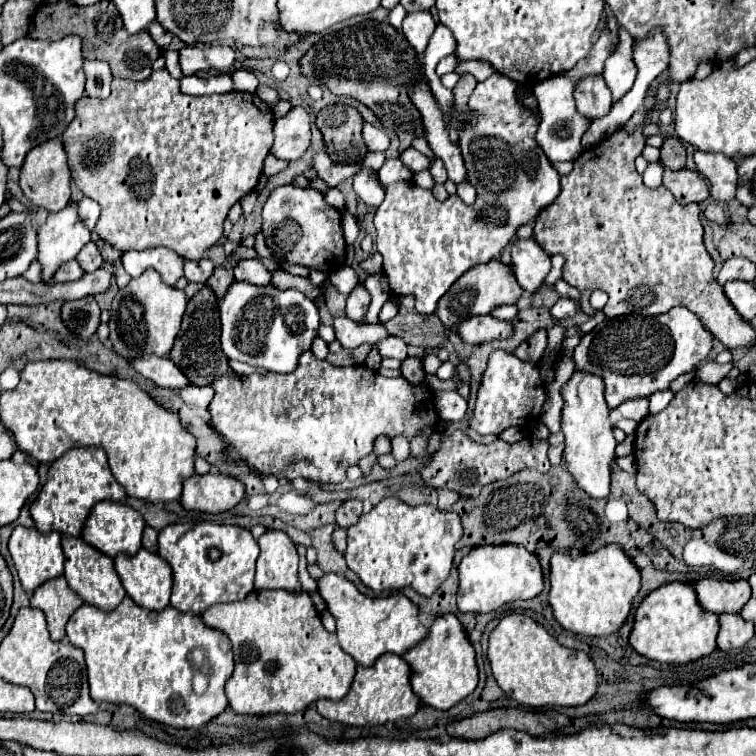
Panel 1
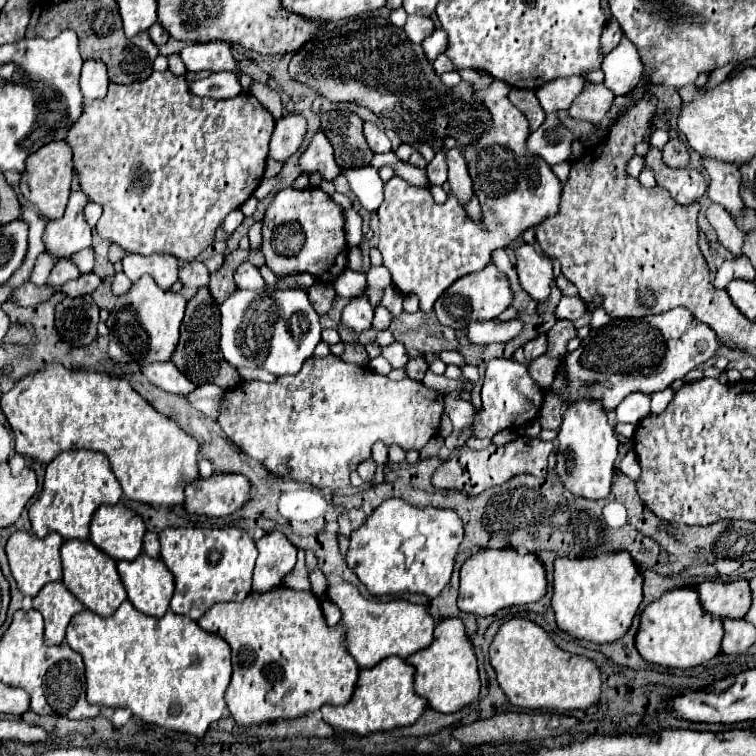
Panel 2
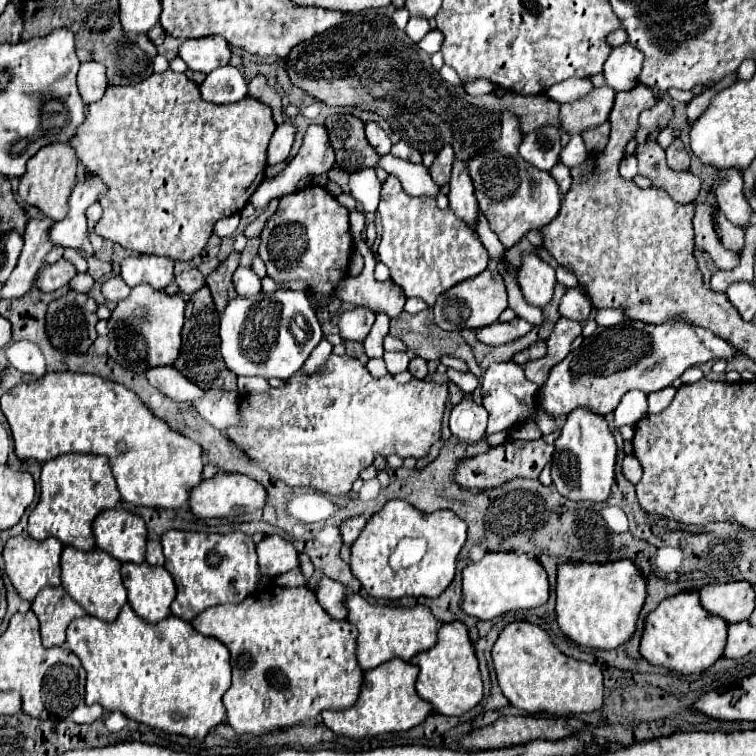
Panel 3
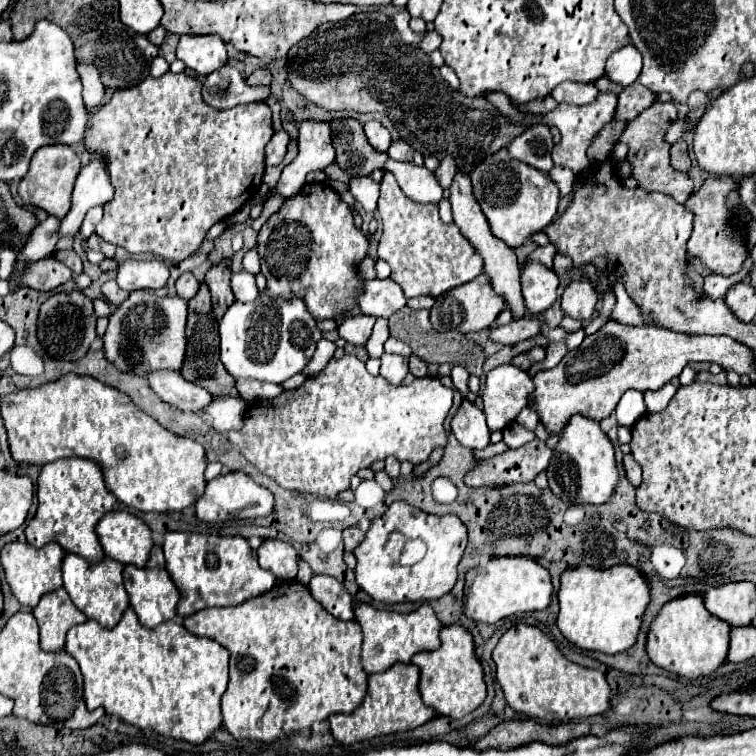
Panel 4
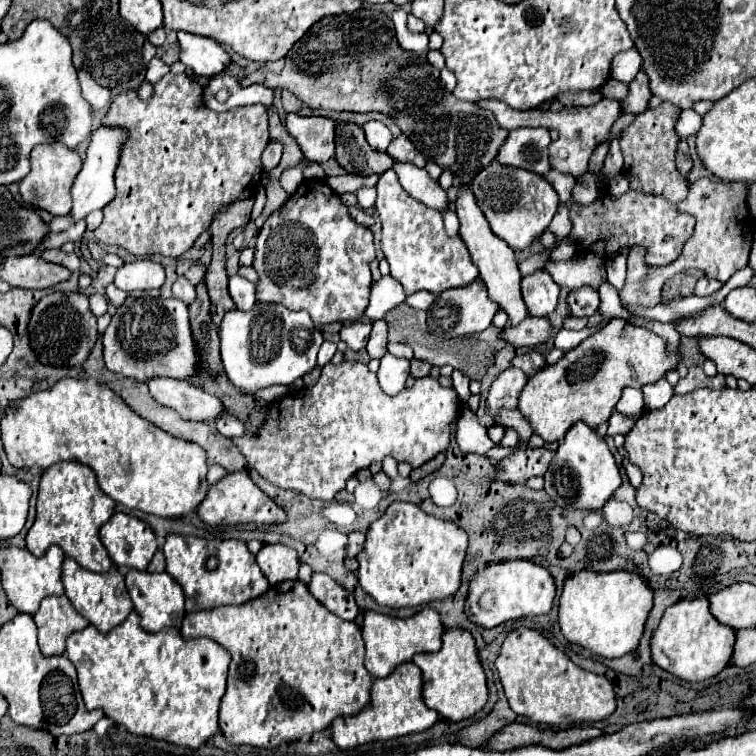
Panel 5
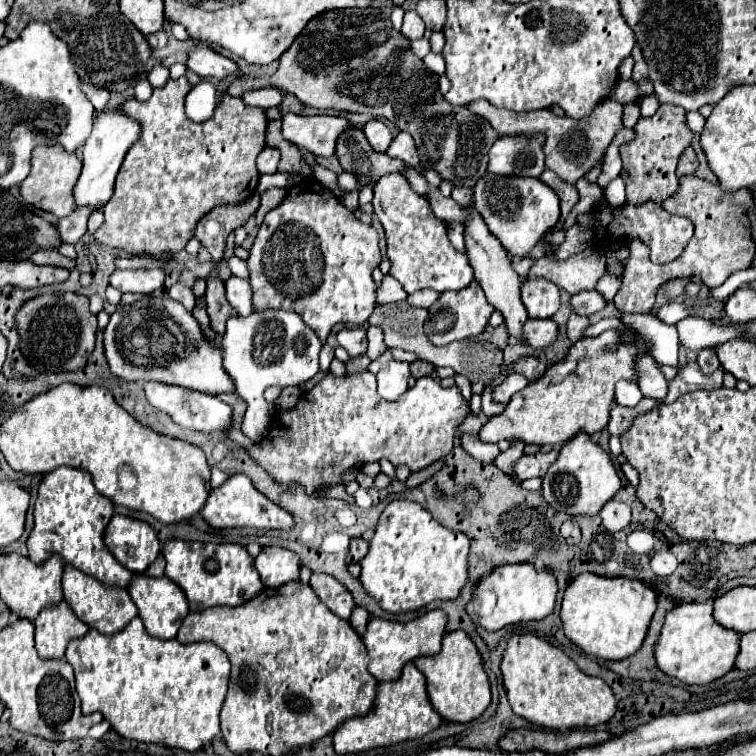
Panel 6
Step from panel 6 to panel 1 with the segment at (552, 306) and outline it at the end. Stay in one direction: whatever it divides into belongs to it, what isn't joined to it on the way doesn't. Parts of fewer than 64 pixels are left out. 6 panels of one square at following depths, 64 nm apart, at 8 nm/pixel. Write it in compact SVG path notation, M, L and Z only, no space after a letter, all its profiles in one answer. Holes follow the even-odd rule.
M518 240L512 246L512 272L518 276L518 284L534 294L544 286L550 272L550 256L536 244L536 240Z

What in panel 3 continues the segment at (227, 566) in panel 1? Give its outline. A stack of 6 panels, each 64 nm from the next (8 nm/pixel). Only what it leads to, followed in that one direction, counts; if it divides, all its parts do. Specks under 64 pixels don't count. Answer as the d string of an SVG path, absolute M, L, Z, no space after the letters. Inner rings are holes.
M168 530L162 536L162 548L166 556L164 568L172 574L178 590L172 604L172 614L186 622L210 606L242 602L246 596L258 592L258 586L262 582L256 546L252 538L242 532L204 534Z

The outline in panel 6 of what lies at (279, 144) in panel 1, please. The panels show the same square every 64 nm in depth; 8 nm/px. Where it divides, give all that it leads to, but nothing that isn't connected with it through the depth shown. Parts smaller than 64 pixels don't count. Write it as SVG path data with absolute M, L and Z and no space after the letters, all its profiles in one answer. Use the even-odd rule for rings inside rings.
M264 148L256 160L256 168L260 174L276 174L280 164L280 152L276 148Z

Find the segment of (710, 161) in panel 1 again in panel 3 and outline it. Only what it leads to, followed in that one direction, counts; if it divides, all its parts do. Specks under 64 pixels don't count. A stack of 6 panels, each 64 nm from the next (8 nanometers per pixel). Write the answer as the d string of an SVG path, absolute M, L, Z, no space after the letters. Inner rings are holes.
M720 170L712 190L718 198L718 204L724 216L732 224L744 228L750 220L752 208L742 194L742 174L738 170Z

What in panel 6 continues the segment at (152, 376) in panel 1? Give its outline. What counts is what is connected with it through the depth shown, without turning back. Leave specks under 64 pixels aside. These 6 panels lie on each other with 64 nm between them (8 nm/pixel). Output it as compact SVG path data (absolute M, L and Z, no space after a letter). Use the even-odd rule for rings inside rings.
M146 382L144 392L146 392L148 404L152 408L168 414L170 420L174 424L178 424L180 428L196 430L196 432L202 432L202 434L212 434L212 432L224 434L234 424L232 422L232 408L228 404L224 404L222 400L218 400L216 396L196 392L196 390L188 390L188 388L180 388L180 386L168 386L168 384L162 384L162 382Z

